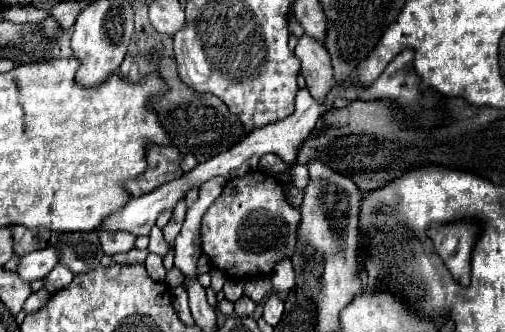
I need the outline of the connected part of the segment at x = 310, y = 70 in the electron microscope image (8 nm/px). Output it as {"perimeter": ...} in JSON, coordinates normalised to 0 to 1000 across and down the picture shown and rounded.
{"perimeter":[[[596,108],[584,145],[584,169],[596,187],[596,217],[608,241],[608,265],[616,289],[632,307],[644,313],[644,289],[667,259],[659,235],[659,205],[651,181],[651,157],[616,108]]]}

